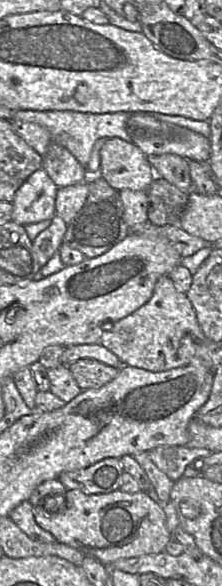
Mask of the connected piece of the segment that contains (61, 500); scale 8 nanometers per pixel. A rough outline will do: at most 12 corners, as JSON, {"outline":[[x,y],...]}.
{"outline":[[68,489],[33,506],[57,542],[105,566],[173,536],[144,491]]}

